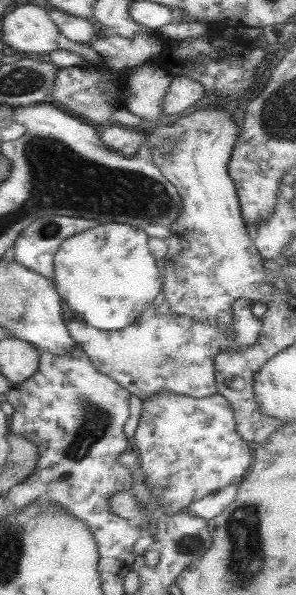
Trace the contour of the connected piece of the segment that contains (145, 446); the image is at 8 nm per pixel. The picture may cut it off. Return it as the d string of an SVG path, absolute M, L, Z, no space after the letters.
M160 392L142 402L138 425L130 441L131 449L139 457L140 471L146 487L162 505L164 513L176 513L190 503L217 492L228 485L237 485L245 476L252 461L253 447L236 433L232 408L225 397L212 394L206 397L188 397L170 392Z

